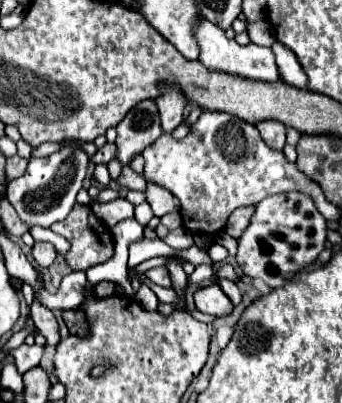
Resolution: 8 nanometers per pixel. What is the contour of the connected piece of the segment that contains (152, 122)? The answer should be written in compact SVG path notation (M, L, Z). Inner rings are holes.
M147 99L135 105L117 125L117 159L129 165L133 157L141 155L145 147L161 137L161 124L155 101Z

